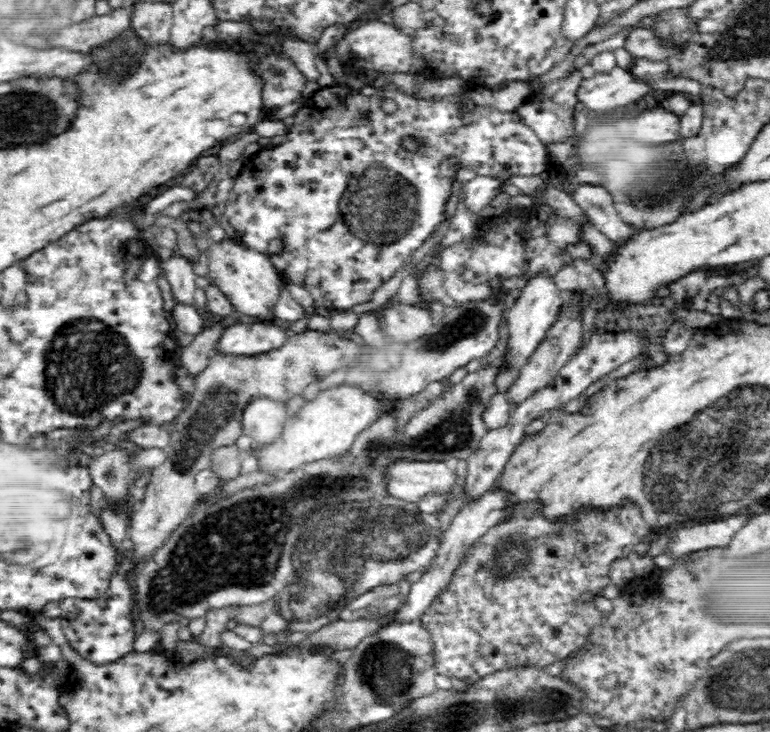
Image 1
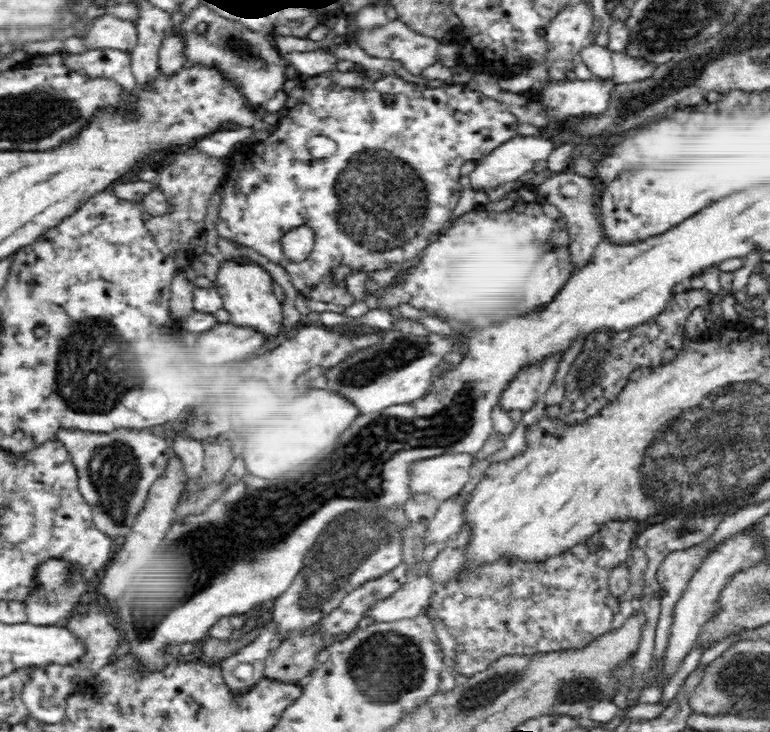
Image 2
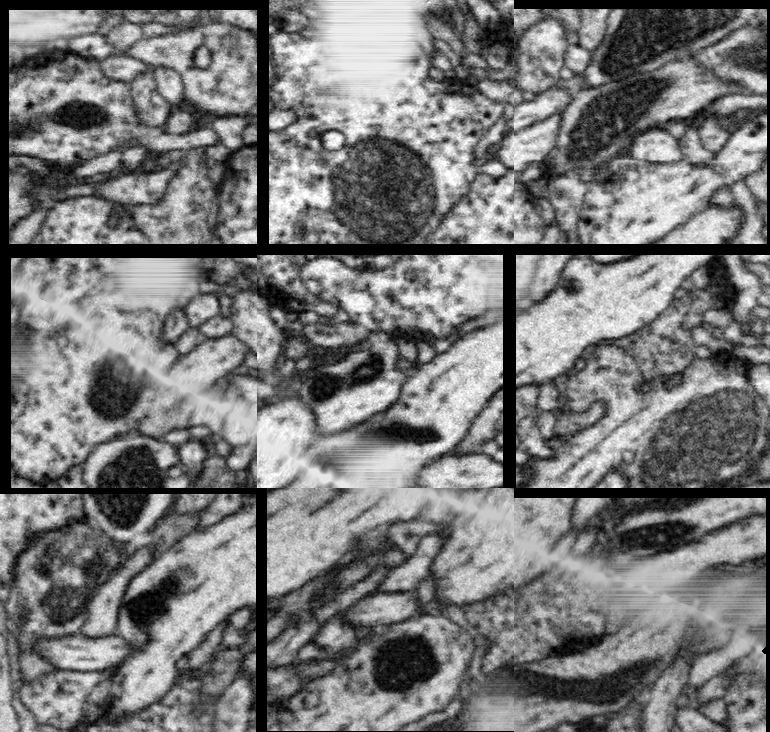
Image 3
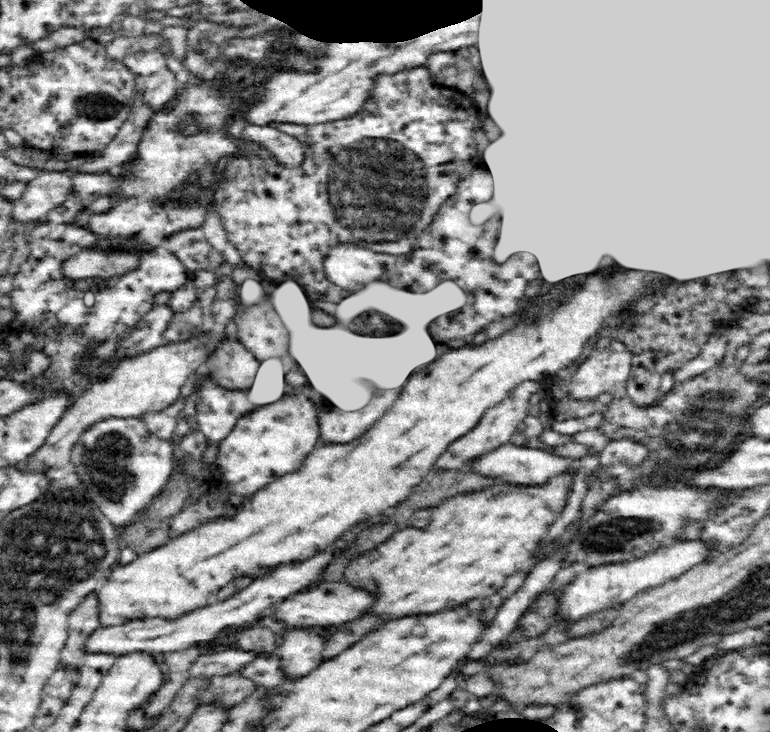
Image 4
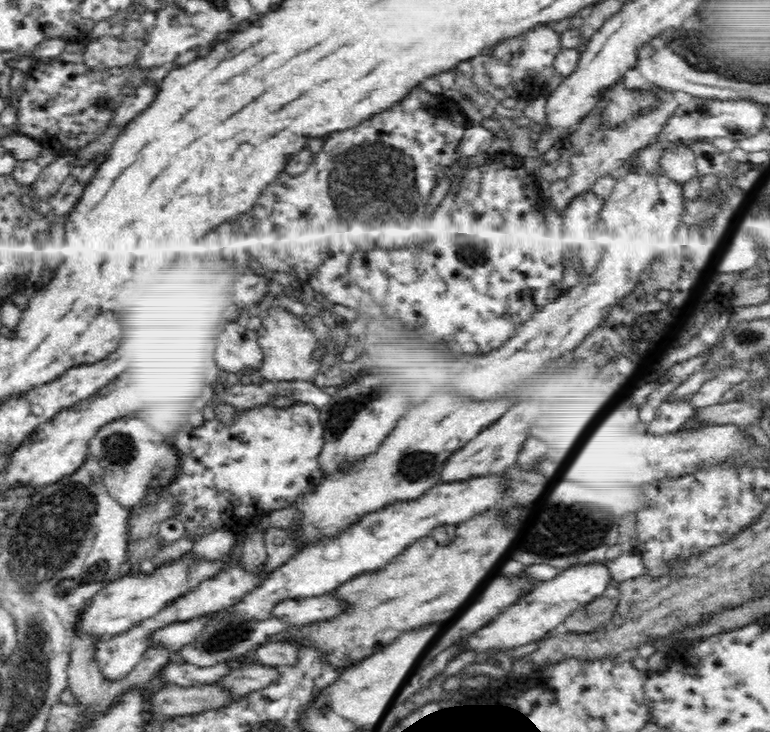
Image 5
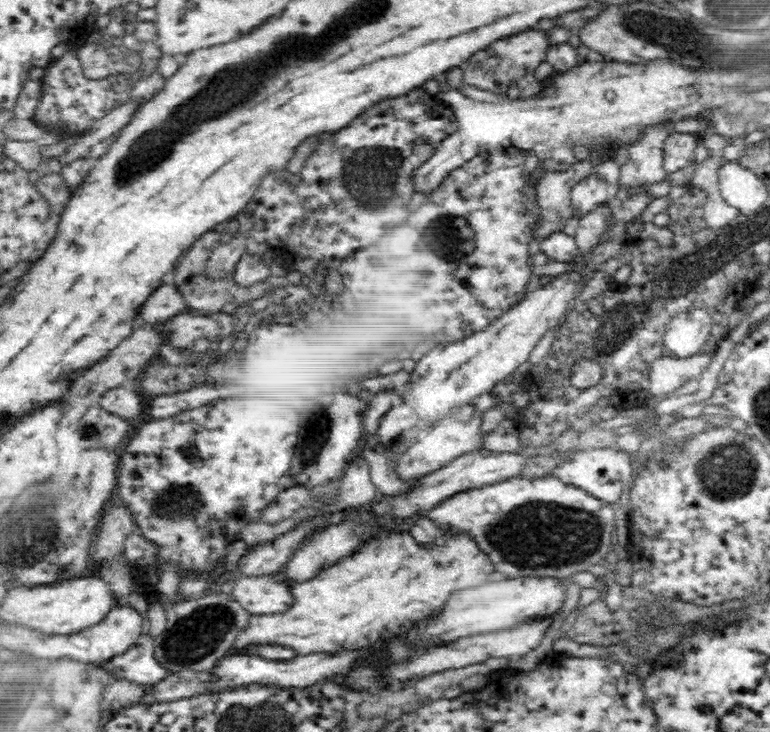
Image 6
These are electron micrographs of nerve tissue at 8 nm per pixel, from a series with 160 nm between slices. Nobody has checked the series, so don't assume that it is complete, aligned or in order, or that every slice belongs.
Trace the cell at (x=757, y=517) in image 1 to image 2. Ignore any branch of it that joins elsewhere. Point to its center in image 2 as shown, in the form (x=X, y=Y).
(x=701, y=602)

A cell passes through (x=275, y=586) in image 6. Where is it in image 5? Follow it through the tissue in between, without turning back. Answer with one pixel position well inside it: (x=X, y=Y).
(x=297, y=612)

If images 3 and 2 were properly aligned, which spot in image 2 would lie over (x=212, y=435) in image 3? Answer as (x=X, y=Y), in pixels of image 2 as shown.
(x=193, y=419)

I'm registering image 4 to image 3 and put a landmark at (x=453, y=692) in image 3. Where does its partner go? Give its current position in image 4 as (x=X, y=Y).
(x=436, y=690)

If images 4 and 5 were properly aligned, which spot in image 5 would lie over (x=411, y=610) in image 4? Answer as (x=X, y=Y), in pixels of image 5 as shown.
(x=433, y=619)

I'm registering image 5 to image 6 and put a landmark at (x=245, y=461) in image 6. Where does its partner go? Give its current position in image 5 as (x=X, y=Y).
(x=261, y=466)

